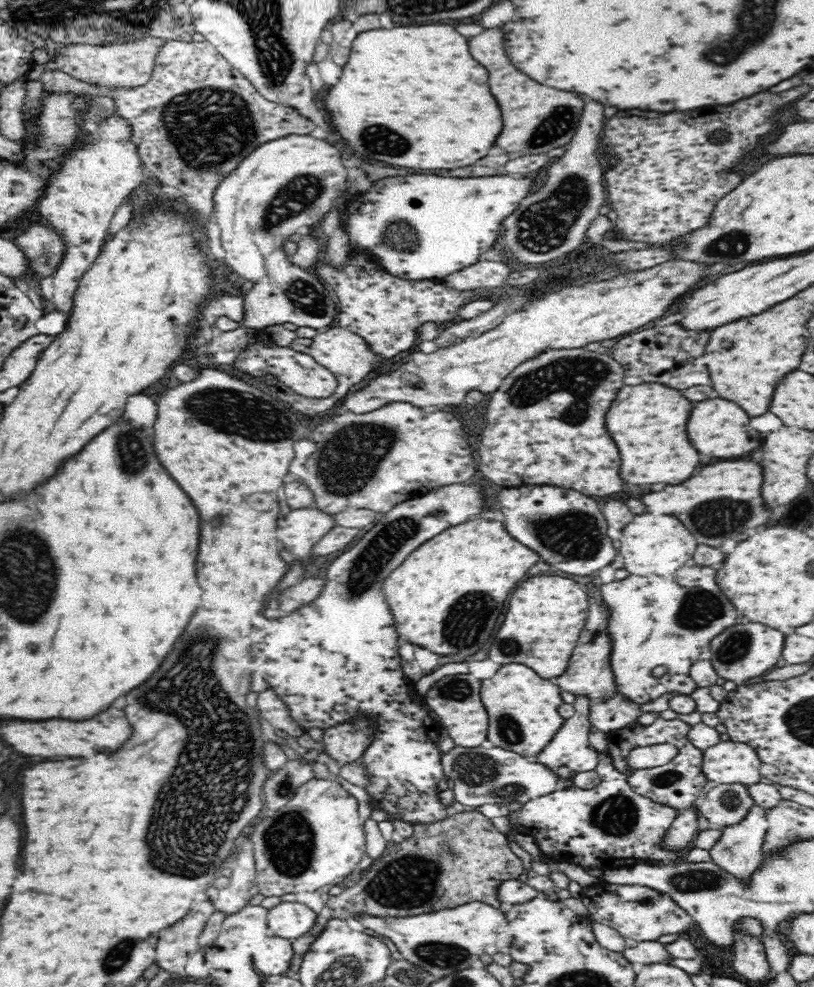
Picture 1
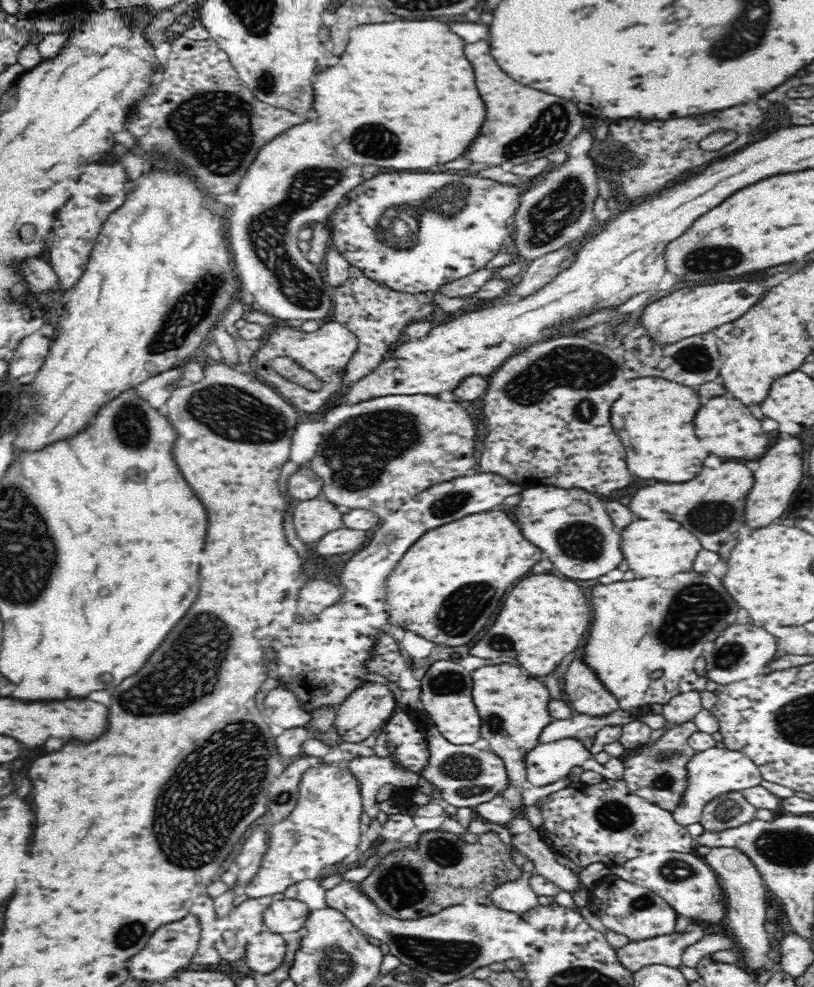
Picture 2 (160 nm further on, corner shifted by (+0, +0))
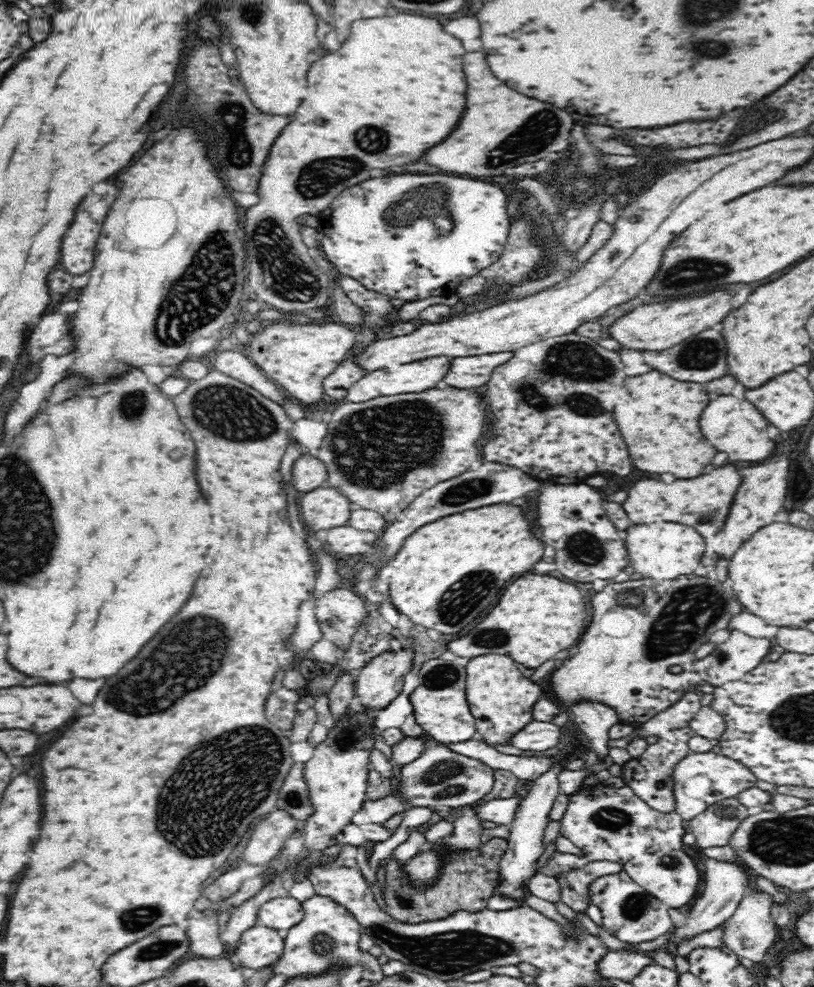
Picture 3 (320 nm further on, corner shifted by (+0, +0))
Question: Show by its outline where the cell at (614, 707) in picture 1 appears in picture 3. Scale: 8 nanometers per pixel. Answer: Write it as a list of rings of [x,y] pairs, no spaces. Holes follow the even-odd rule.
[[[532,720],[510,736],[504,744],[520,750],[548,750],[554,748],[560,740],[560,728],[550,722]]]

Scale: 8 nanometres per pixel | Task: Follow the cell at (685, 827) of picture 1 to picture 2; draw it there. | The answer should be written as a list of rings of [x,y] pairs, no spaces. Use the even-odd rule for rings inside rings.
[[[722,745],[695,752],[694,756],[686,762],[687,786],[681,803],[673,811],[673,818],[682,826],[698,823],[701,820],[703,809],[718,798],[728,792],[741,792],[746,788],[753,788],[763,781],[760,769],[750,757],[741,752],[730,751]]]

